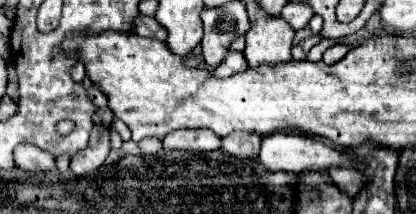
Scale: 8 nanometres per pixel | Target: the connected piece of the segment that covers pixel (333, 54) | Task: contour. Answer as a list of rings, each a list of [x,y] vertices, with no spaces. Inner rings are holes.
[[[336,44],[336,46],[330,46],[326,52],[324,52],[324,62],[326,64],[334,64],[334,62],[338,62],[338,60],[342,60],[344,56],[346,56],[346,52],[348,52],[350,48],[348,46],[344,46],[344,44]]]

